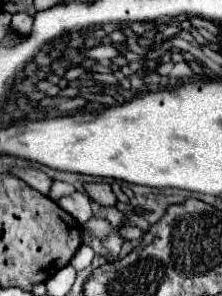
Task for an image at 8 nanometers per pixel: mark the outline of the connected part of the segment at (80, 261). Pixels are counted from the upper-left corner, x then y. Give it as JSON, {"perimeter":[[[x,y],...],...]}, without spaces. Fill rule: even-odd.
{"perimeter":[[[82,245],[82,247],[80,247],[80,253],[76,253],[74,259],[72,259],[72,267],[74,267],[76,271],[82,271],[84,267],[88,267],[88,265],[92,263],[92,257],[94,257],[92,247]]]}

